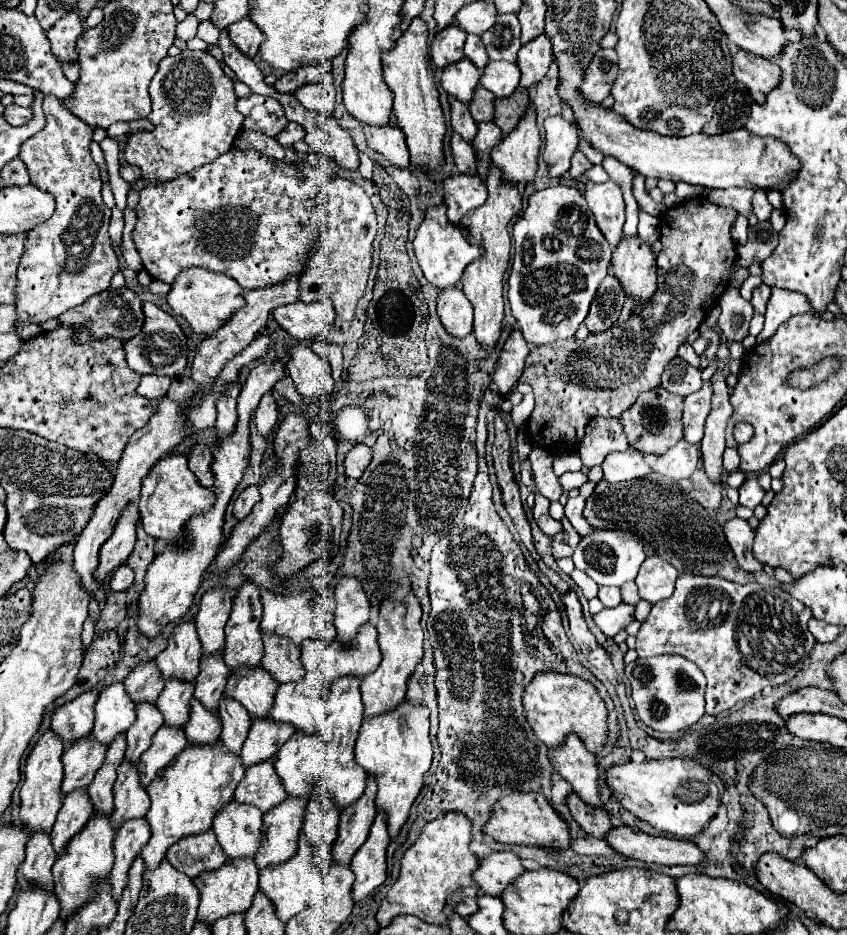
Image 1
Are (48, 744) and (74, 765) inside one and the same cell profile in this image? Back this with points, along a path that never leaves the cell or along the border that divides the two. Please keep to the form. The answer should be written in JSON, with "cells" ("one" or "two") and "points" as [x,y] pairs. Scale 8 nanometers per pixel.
{"cells":"two","points":[[62,797],[60,795],[60,785],[64,776],[64,768],[62,765],[61,758],[63,757],[64,749]]}

